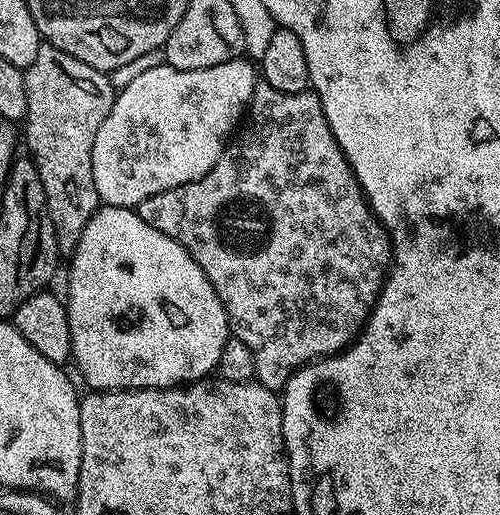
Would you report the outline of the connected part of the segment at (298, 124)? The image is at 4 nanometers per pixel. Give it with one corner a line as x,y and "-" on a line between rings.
264,81
255,82
250,105
244,116
244,126
227,142
216,165
212,165
212,169
208,169
204,177
188,185
180,185
176,189
156,193
156,197
148,197
138,204
136,210
140,217
144,217
144,221
148,221
148,225
160,229
160,233
168,233
168,237
184,245
192,261
196,261
196,265
204,269
204,275
208,277
208,281
212,281
212,287
216,289
228,313
231,336
244,341
244,345
252,349
252,359
256,361
254,379
275,393
281,392
286,382
301,367
313,363
316,359
345,351
357,339
359,331
366,324
370,310
374,307
374,302
378,300
378,294
382,292
382,282
385,281
386,272
392,262
390,232
382,228
381,221
366,204
366,194
356,181
354,170
348,165
336,137
332,137
332,129
328,129
320,97
310,89
300,93
280,93
280,89
272,89
272,85

